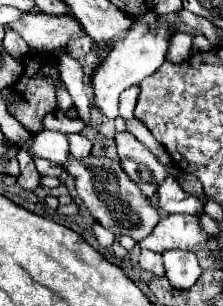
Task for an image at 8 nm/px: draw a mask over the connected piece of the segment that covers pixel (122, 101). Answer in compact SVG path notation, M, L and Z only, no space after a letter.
M131 86L127 88L121 98L119 98L119 114L125 118L125 120L135 120L133 116L133 108L137 104L137 92L139 92L139 86Z

